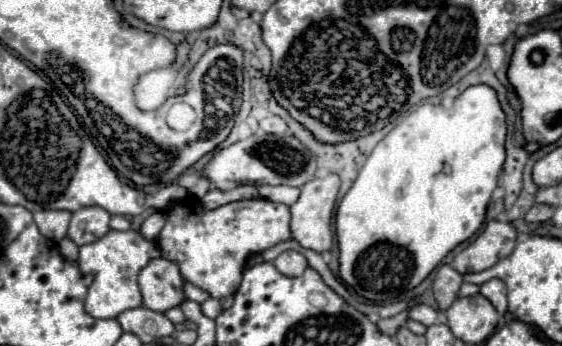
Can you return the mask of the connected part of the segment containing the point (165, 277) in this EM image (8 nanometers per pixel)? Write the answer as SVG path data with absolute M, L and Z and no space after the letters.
M154 258L138 274L138 284L144 296L144 306L154 312L168 312L180 306L184 296L184 278L176 262Z

